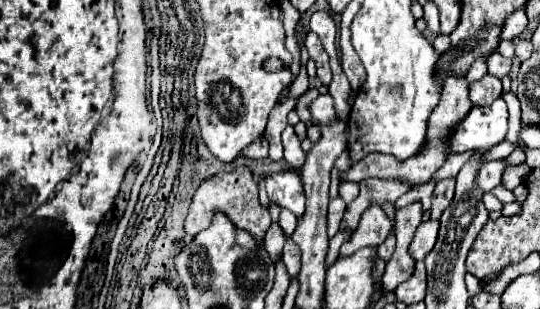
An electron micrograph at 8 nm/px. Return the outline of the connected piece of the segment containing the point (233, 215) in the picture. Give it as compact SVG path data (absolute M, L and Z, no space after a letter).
M235 168L233 172L217 174L213 178L205 180L199 186L199 190L193 196L189 214L185 218L185 232L187 232L187 236L195 238L201 230L209 228L209 224L213 220L213 214L217 210L223 212L237 228L251 232L251 236L257 240L257 246L263 246L265 244L265 234L267 234L269 226L271 226L271 216L269 216L269 210L265 210L259 204L259 198L257 198L257 182L253 180L249 168Z

